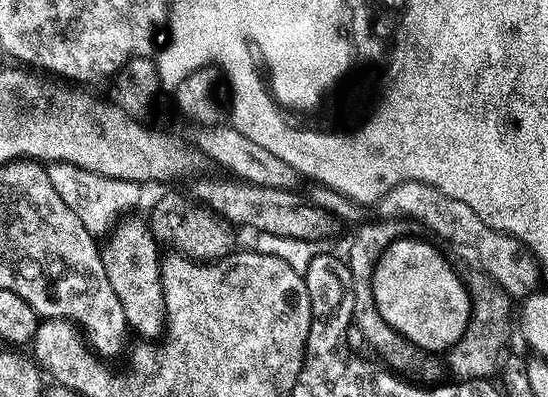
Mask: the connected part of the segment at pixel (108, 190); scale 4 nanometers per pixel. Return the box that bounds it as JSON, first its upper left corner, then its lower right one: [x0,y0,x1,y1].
[46,163,144,237]

